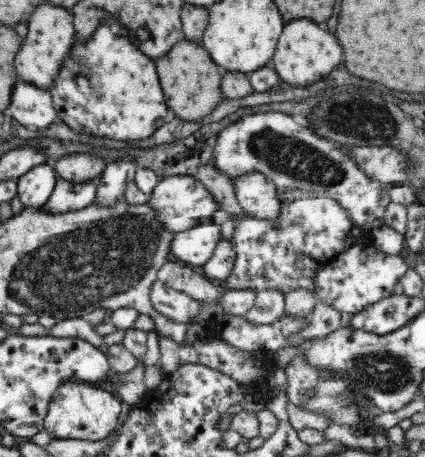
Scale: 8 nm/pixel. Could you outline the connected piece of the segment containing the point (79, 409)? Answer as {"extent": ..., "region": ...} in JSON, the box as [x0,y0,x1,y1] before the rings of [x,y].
{"extent":[44,381,125,441],"region":[[[67,381],[56,390],[48,405],[44,427],[52,439],[100,441],[122,424],[125,403],[100,384]]]}

